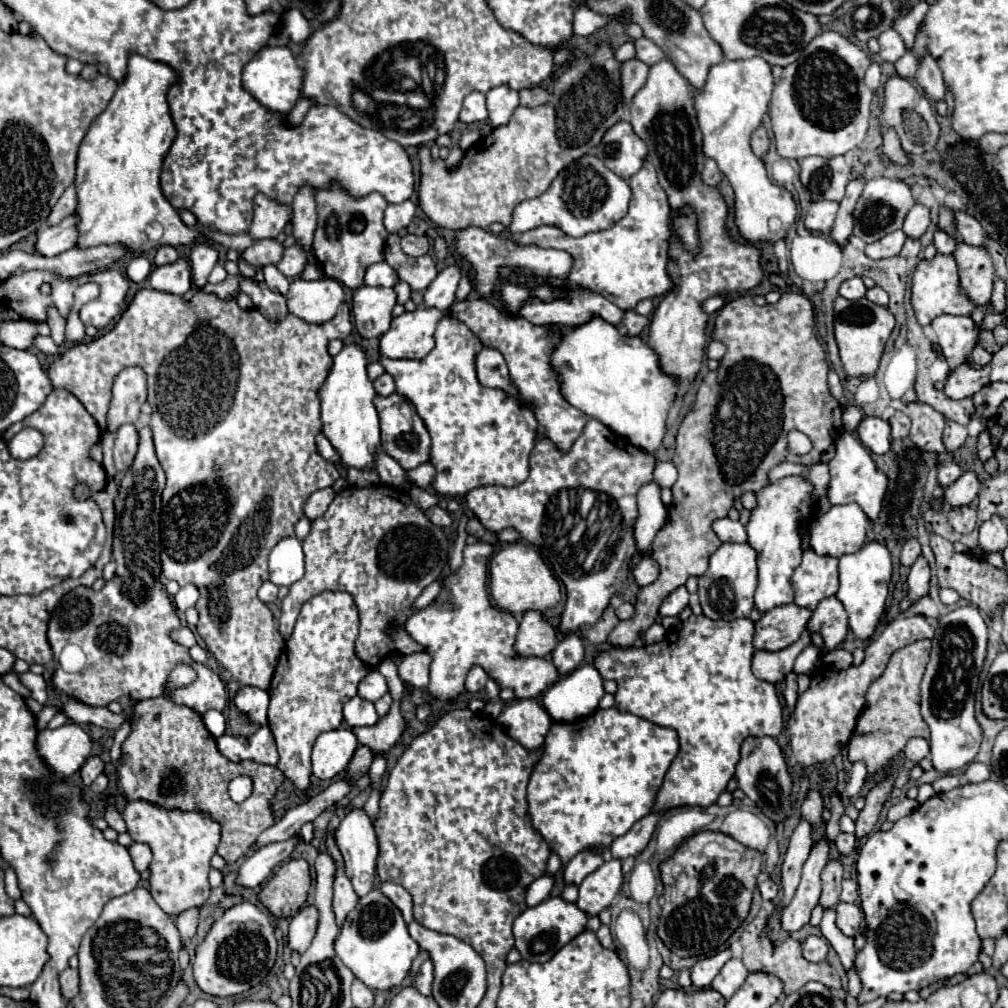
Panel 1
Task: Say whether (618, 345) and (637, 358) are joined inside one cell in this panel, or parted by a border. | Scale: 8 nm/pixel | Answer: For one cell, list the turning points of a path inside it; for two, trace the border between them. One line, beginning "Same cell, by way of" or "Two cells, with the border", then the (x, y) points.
Same cell, by way of (628, 352)

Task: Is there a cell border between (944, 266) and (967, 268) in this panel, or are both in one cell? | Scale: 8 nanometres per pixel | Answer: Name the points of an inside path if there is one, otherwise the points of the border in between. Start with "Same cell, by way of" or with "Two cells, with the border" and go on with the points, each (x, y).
Two cells, with the border (952, 254), (958, 267), (958, 276), (962, 290), (966, 293), (966, 296), (969, 296), (970, 302), (973, 304), (973, 312), (969, 317)

